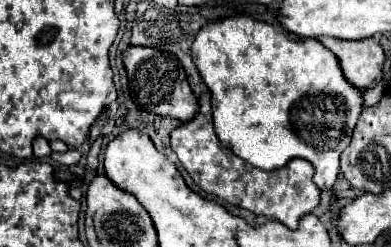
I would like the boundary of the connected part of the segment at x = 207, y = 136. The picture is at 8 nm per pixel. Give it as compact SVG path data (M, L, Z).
M203 93L199 97L199 105L201 107L195 119L183 123L171 133L171 149L177 153L181 165L187 169L193 181L205 193L221 197L231 205L281 221L289 229L297 229L299 219L319 205L321 189L313 183L313 165L309 165L305 159L293 159L277 171L259 171L257 167L249 167L217 139L211 121L211 95Z

